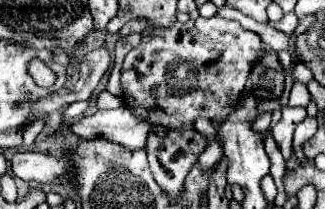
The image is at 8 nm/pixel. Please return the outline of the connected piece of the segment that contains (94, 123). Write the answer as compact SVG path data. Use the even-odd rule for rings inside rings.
M125 106L117 110L97 110L93 116L81 118L75 124L75 134L81 140L93 140L93 138L109 138L111 142L123 144L131 150L143 148L145 138L149 130L155 130L158 136L165 136L169 130L162 126L153 126L145 120L139 120L127 110Z

